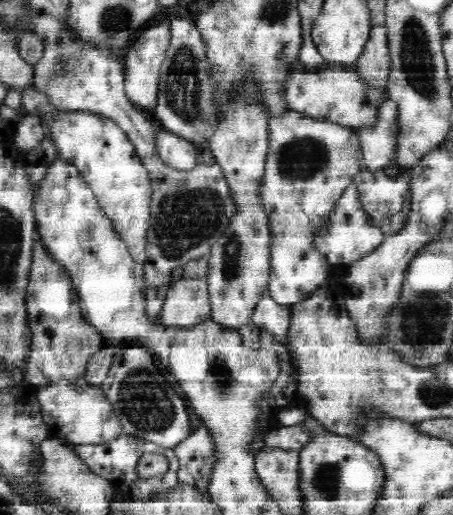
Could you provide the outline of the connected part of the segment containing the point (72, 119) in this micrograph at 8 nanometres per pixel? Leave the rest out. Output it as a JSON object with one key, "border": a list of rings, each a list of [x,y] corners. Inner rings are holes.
{"border":[[[90,111],[60,113],[50,121],[41,121],[42,127],[45,128],[46,122],[52,128],[52,138],[58,149],[57,159],[71,162],[80,170],[93,189],[98,205],[113,221],[114,229],[128,247],[131,257],[136,264],[144,265],[151,218],[151,178],[127,132],[113,119]]]}

